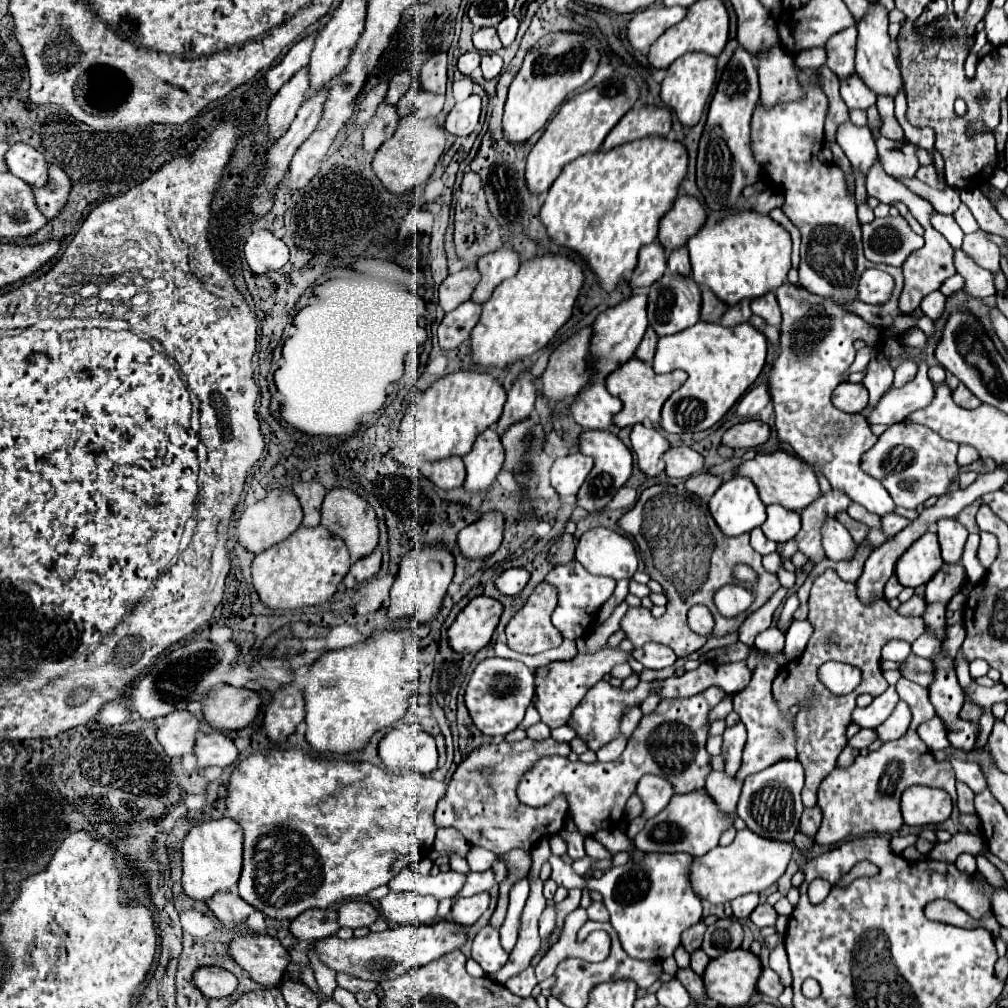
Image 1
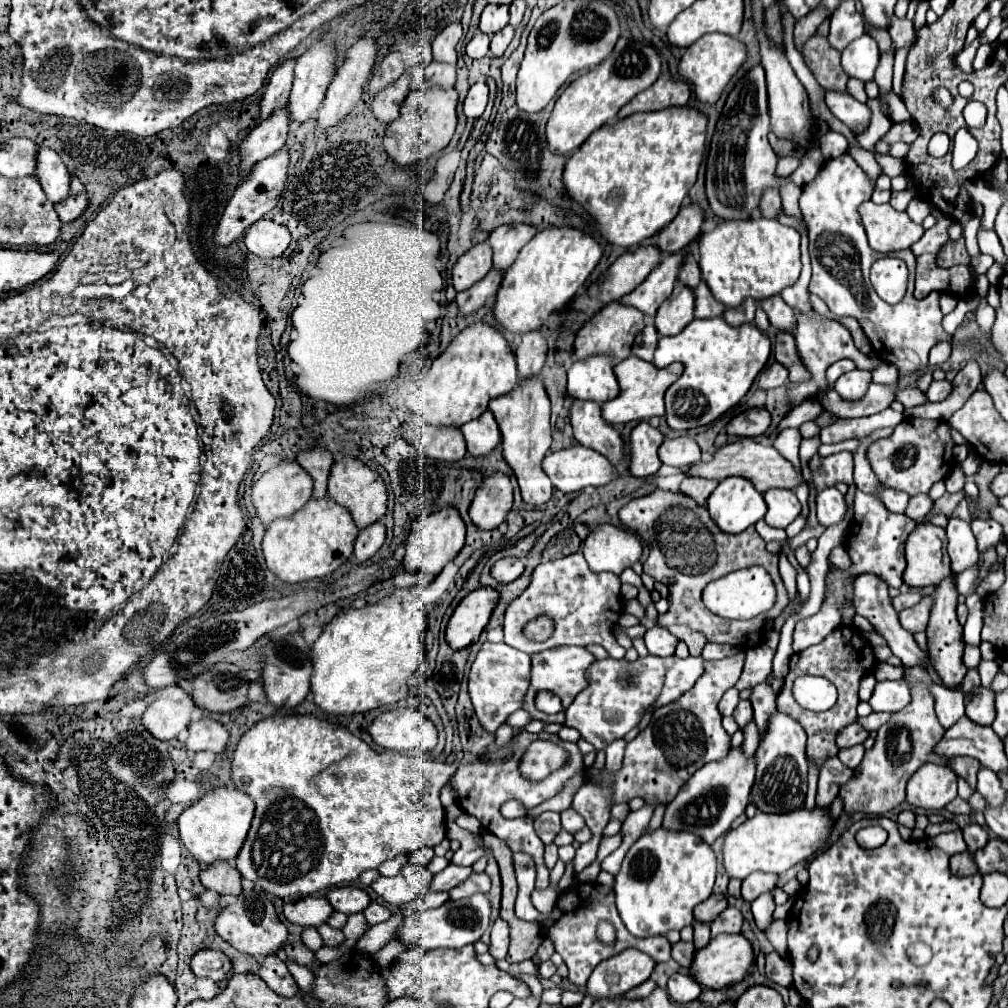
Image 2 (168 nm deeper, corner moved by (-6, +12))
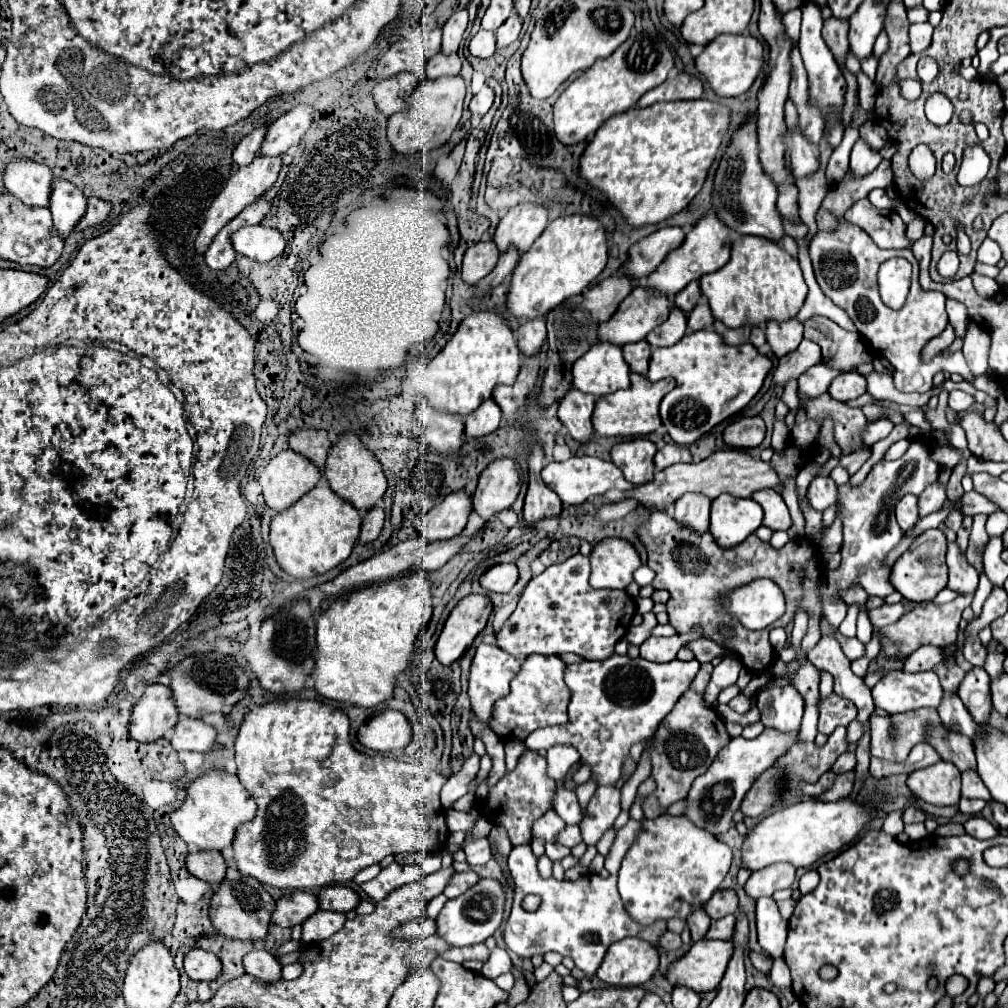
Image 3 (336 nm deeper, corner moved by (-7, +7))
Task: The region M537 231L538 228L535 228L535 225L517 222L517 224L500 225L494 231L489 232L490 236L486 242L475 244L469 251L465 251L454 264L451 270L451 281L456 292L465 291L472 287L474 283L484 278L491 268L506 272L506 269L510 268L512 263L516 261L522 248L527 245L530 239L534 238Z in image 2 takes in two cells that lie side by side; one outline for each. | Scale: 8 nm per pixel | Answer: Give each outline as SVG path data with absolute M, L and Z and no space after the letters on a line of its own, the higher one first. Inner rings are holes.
M517 222L517 224L500 225L489 232L487 242L493 251L493 268L506 272L537 231L538 228L535 228L535 225Z
M488 242L475 244L459 257L451 270L456 292L465 291L480 281L493 268L493 251Z

